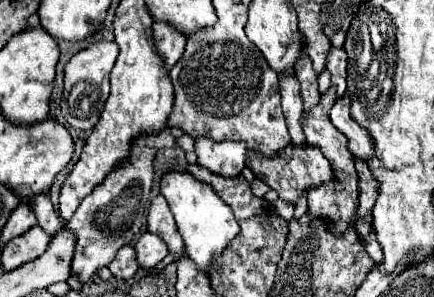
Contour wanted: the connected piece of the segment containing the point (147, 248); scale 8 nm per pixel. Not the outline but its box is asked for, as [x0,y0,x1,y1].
[136,232,168,268]

